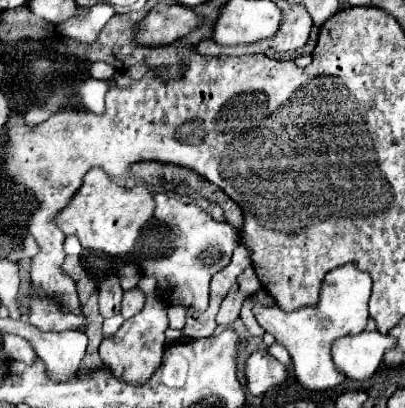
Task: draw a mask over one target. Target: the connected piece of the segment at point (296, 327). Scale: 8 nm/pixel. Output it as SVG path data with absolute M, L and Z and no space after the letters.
M344 264L326 274L320 288L320 300L316 306L306 306L296 312L284 312L278 306L266 306L266 308L262 304L254 306L254 314L260 326L266 332L274 334L276 342L290 352L294 362L294 374L304 388L328 390L336 388L346 380L346 376L332 364L330 348L336 338L356 334L366 328L370 288L372 280L366 272L358 270L354 264Z

